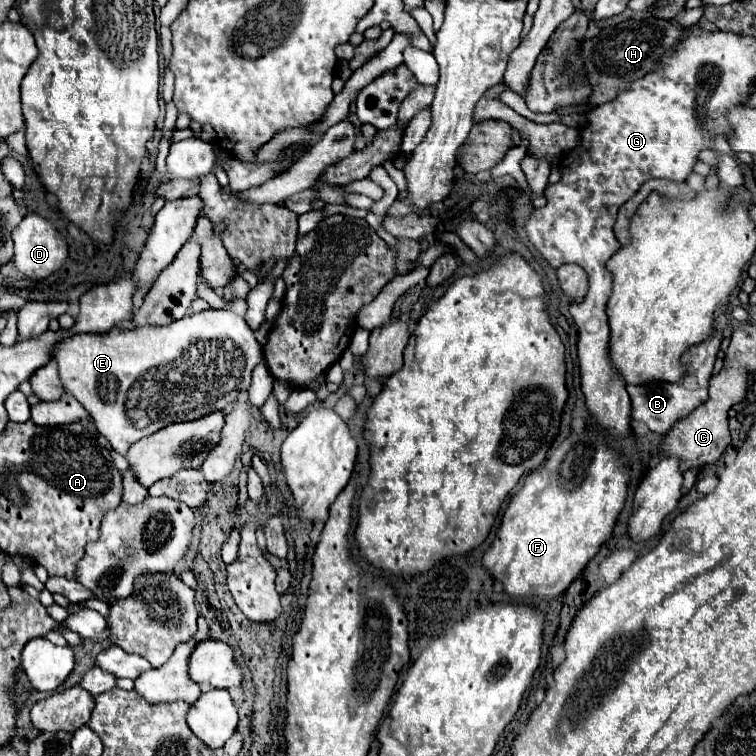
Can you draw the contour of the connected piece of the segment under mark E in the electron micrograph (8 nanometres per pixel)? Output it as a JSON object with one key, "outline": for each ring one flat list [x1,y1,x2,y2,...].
{"outline":[[208,309,166,327,78,333,52,349,52,361,58,363,64,389,90,413,112,449,126,455,130,445,148,433,234,403,250,387,250,373,262,361,262,347,240,315]]}

